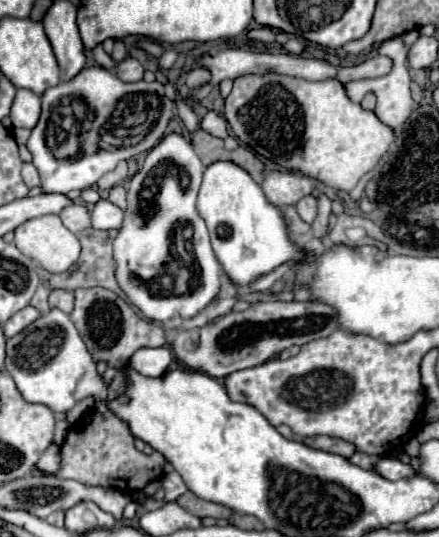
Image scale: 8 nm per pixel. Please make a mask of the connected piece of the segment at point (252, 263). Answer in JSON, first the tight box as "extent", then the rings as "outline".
{"extent":[198,161,304,285],"outline":[[[216,161],[206,167],[202,187],[198,193],[198,211],[204,217],[212,249],[224,273],[236,285],[248,285],[254,279],[270,273],[284,261],[300,261],[304,253],[288,239],[280,211],[268,203],[262,187],[232,161]]]}

